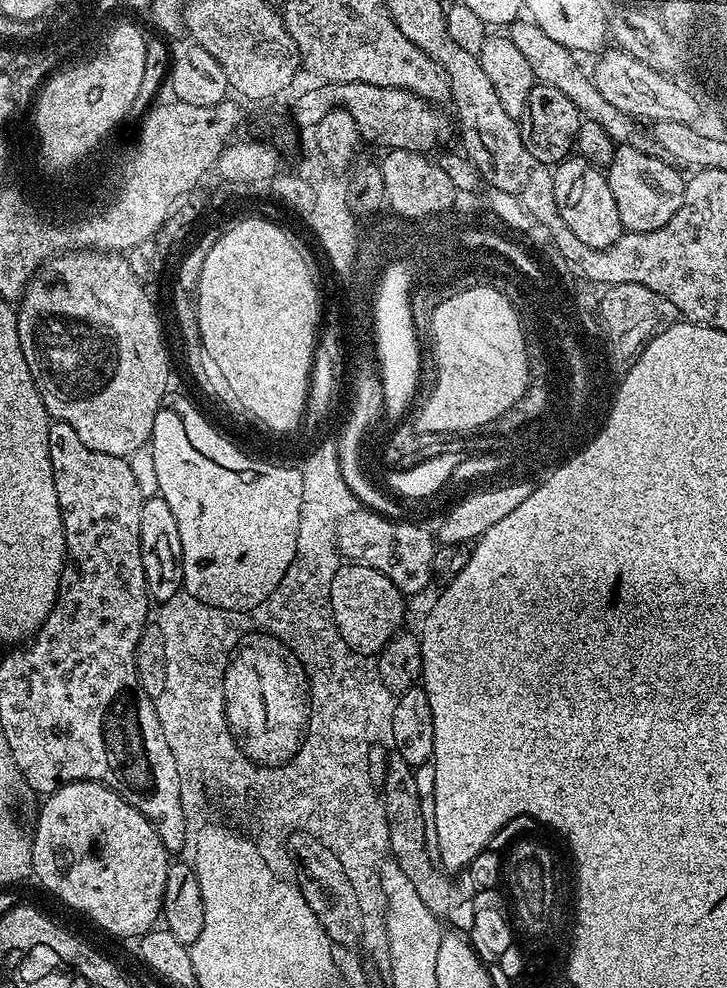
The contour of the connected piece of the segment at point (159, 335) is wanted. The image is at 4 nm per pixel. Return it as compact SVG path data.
M69 251L61 255L55 262L41 267L37 271L25 288L16 308L18 342L22 346L26 366L30 366L34 386L38 386L38 394L46 406L49 417L53 421L71 426L74 434L78 434L78 438L82 438L82 442L86 442L86 446L90 446L90 450L98 450L102 454L129 458L139 447L149 443L154 430L154 418L158 418L158 410L170 392L168 389L168 348L164 345L164 328L159 324L160 316L156 313L151 298L144 292L147 292L145 285L134 276L123 255L105 251Z

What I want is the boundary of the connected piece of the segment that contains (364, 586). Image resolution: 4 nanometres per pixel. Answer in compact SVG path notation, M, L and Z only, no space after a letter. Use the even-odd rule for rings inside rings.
M341 563L340 569L334 574L332 594L338 634L353 652L375 657L401 631L406 597L398 590L398 586L394 586L394 582L385 580L384 573L374 570L370 565Z

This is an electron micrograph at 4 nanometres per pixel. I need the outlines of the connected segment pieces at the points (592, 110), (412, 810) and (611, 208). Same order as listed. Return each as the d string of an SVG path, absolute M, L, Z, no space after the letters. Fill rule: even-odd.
M519 20L511 25L510 35L515 46L525 55L526 62L530 64L531 72L537 83L554 86L555 89L562 90L562 94L575 103L581 117L598 122L617 144L628 144L630 147L643 152L652 152L655 149L655 140L651 138L646 128L639 128L638 125L640 124L635 120L635 117L624 114L606 102L587 71L585 74L576 62L578 58L575 53L564 46L559 46L554 38L547 37L542 28L530 20Z
M405 783L404 788L404 813L401 814L400 820L392 820L390 824L390 834L388 838L389 845L395 846L400 844L400 857L398 863L402 874L406 874L406 878L410 878L410 882L414 886L414 890L418 890L418 898L422 898L422 902L426 902L426 906L441 921L449 920L452 924L457 924L460 930L468 930L471 926L472 905L470 896L464 893L458 885L455 884L453 877L449 873L441 870L427 856L428 848L430 852L430 836L424 833L426 830L426 817L420 809L420 799L418 798L418 786L412 783Z
M572 154L567 160L561 160L555 165L552 177L554 178L554 202L558 206L558 214L562 222L570 226L578 242L586 242L586 246L591 248L606 248L618 242L618 238L625 233L622 218L618 218L618 206L614 206L614 194L610 194L607 175L601 169L579 154Z

